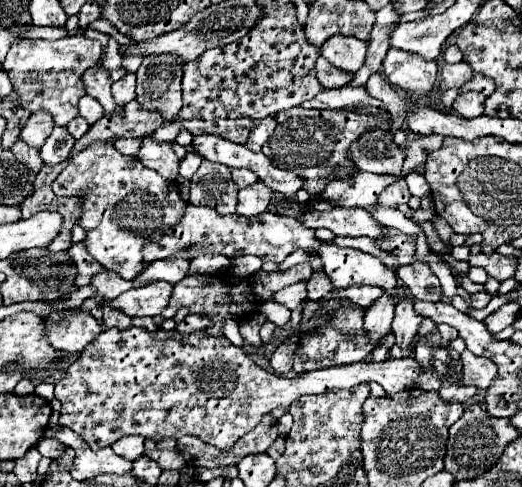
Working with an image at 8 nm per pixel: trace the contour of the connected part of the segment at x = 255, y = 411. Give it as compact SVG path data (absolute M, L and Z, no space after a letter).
M131 325L125 331L105 329L101 337L97 337L97 341L87 345L87 349L73 361L73 365L63 371L63 379L55 385L55 397L63 405L59 423L83 437L93 451L111 447L117 439L127 435L141 435L153 441L195 435L219 449L231 449L233 443L241 435L249 433L265 413L271 413L275 407L287 409L295 399L303 395L317 395L325 393L327 389L351 389L367 381L377 381L387 395L393 395L405 389L413 389L423 371L423 365L413 357L403 357L387 359L383 363L359 361L355 365L315 369L311 373L289 379L263 369L249 355L245 355L243 349L235 347L225 337L211 337L203 331L193 335L179 335L177 331L157 329L155 333L149 333L147 329Z

